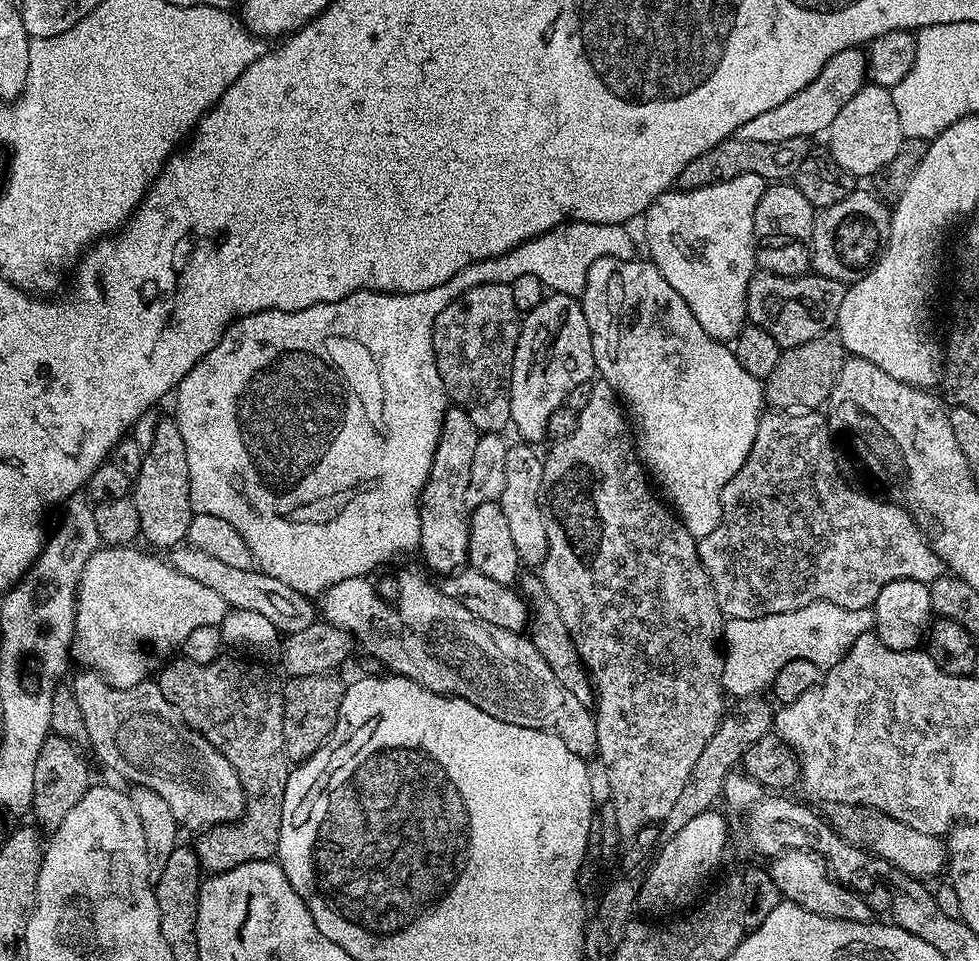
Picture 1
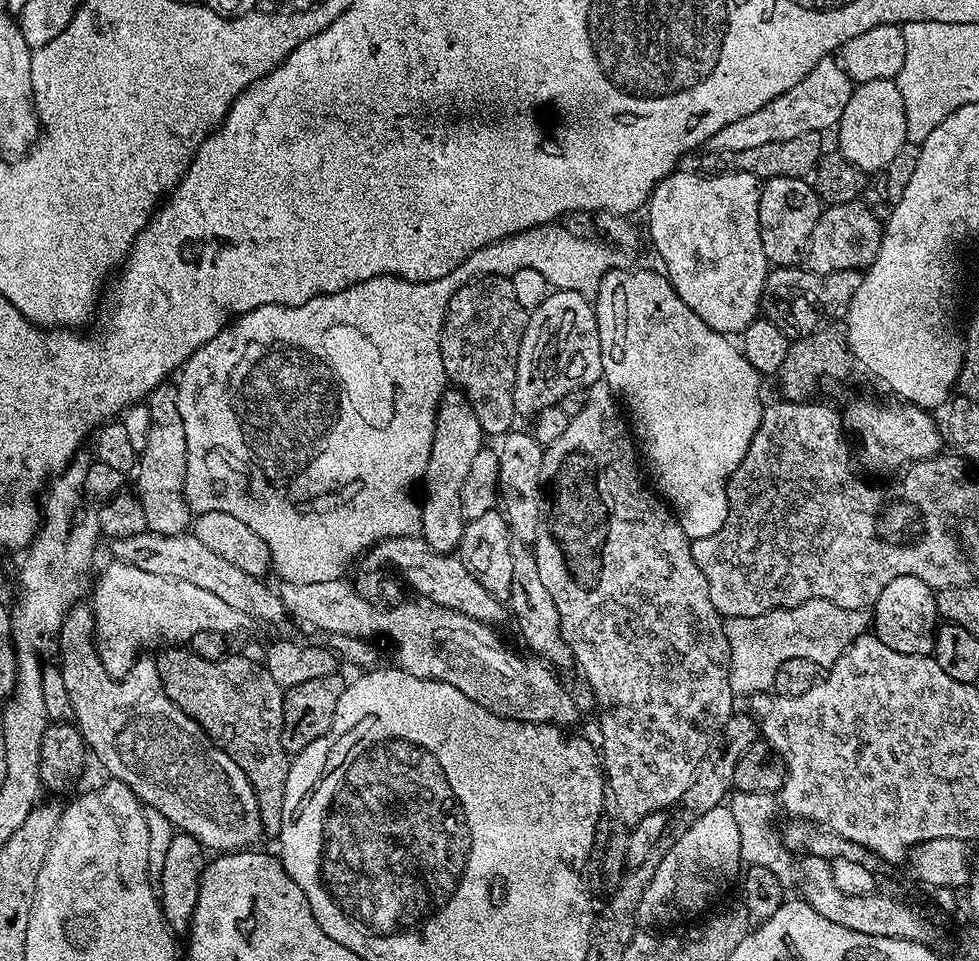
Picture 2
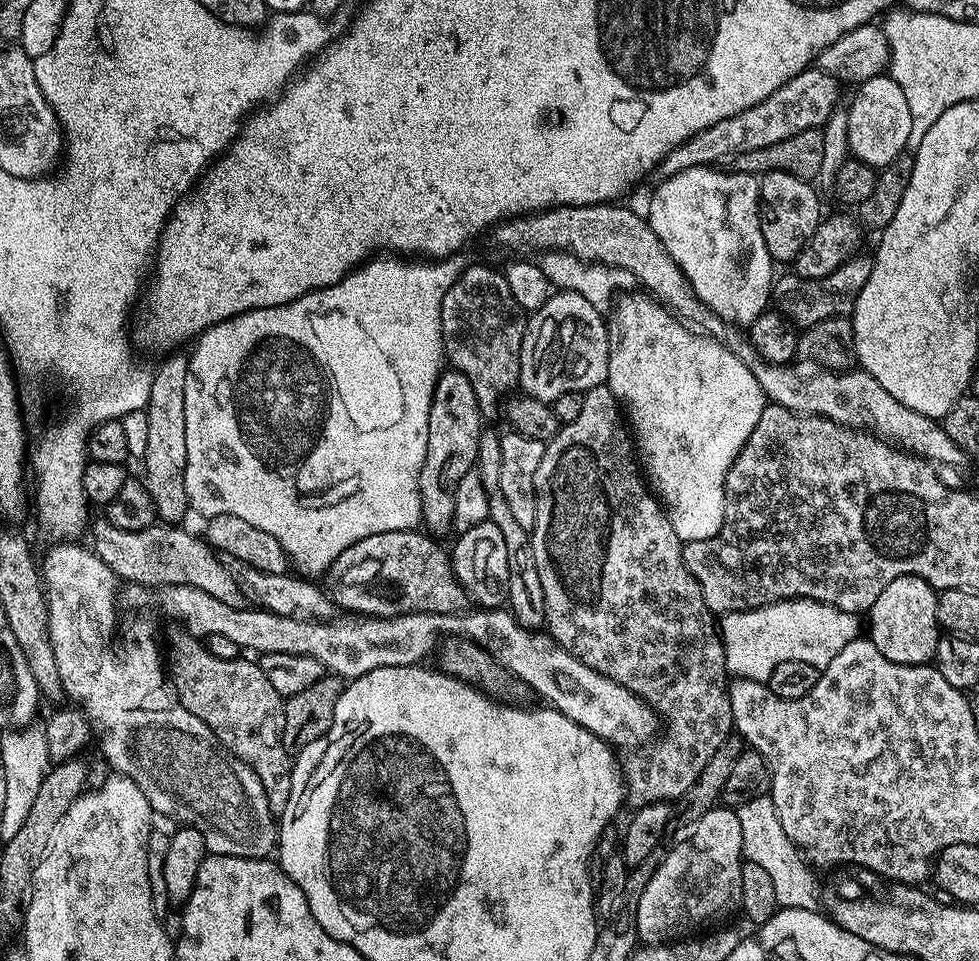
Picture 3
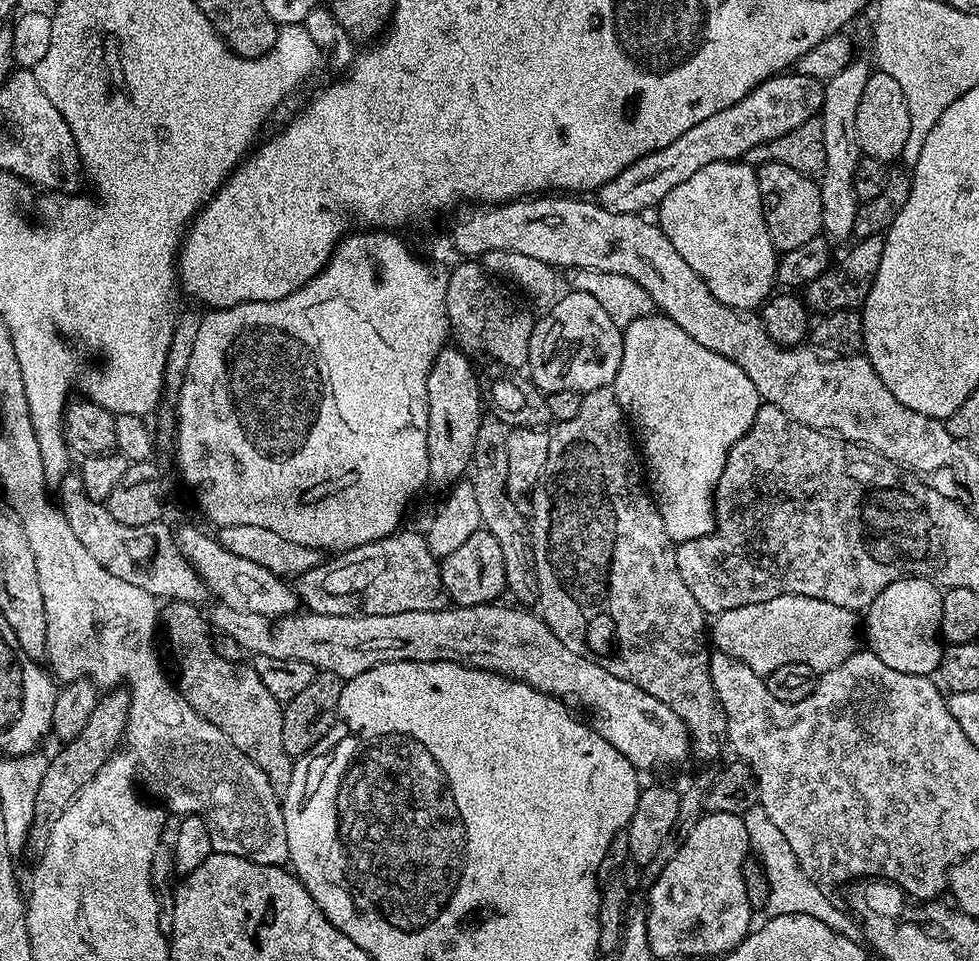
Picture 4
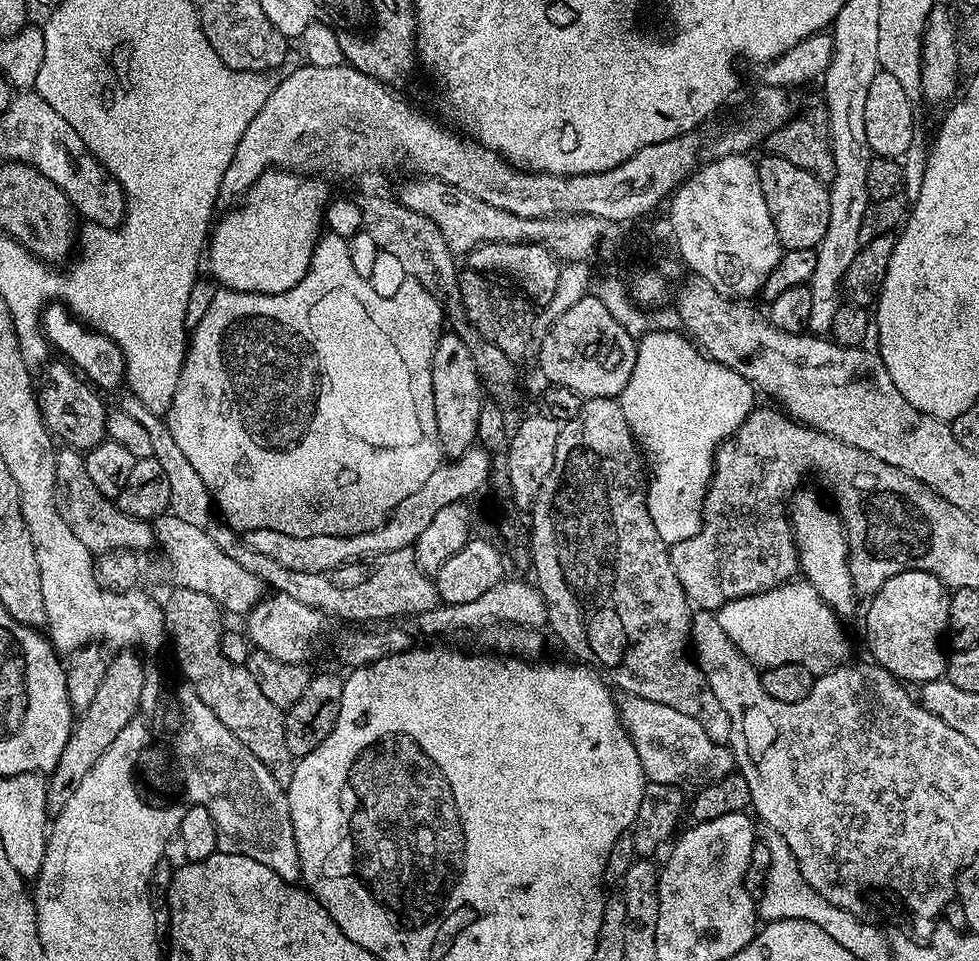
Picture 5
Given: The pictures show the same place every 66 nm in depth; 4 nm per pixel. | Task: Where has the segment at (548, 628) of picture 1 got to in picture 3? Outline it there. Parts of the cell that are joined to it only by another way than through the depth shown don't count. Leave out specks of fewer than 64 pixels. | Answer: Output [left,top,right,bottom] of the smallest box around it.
[476,429,545,630]

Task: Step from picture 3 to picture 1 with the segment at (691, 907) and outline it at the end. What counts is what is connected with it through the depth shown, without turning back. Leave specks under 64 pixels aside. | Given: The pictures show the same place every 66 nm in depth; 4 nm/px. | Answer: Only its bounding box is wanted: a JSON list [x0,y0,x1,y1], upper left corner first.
[637,810,728,912]

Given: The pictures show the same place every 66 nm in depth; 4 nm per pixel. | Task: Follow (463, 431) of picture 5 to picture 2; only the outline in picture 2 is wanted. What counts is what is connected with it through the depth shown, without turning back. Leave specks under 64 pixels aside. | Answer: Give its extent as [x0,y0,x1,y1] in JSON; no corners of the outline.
[419,386,486,554]

